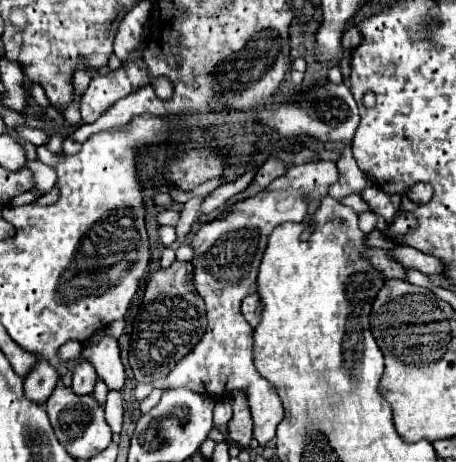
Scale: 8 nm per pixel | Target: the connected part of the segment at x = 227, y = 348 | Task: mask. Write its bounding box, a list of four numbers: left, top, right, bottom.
[154,161,338,445]

